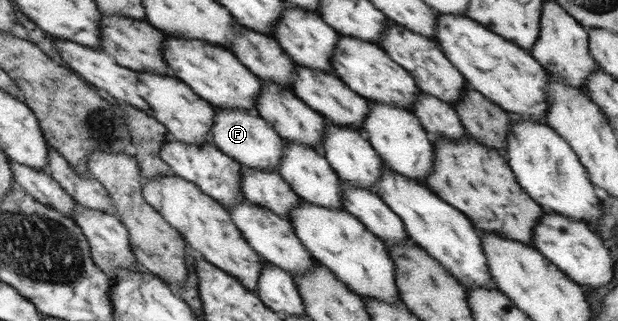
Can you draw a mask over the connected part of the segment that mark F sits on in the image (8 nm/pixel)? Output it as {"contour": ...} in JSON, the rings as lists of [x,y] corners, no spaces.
{"contour":[[[214,107],[215,117],[210,129],[212,143],[222,153],[229,155],[234,161],[246,168],[277,172],[278,165],[283,159],[284,139],[257,113],[249,113],[235,108]]]}

